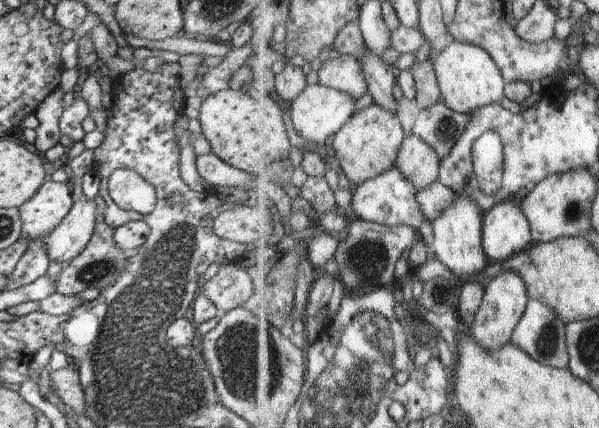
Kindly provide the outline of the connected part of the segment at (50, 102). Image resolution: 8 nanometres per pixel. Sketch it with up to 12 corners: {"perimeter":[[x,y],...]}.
{"perimeter":[[61,88],[34,113],[40,123],[34,144],[42,155],[58,144],[64,112]]}

